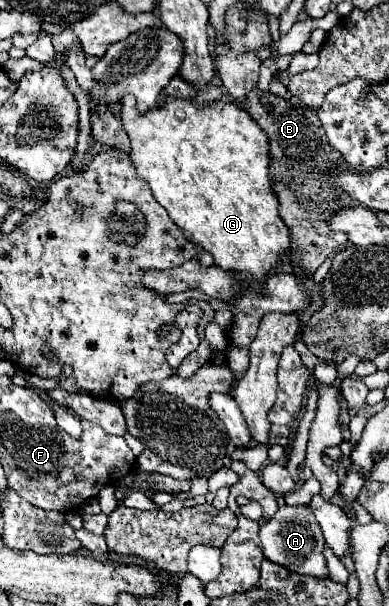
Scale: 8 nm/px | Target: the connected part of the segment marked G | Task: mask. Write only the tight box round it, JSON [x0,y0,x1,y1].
[120,96,290,280]

